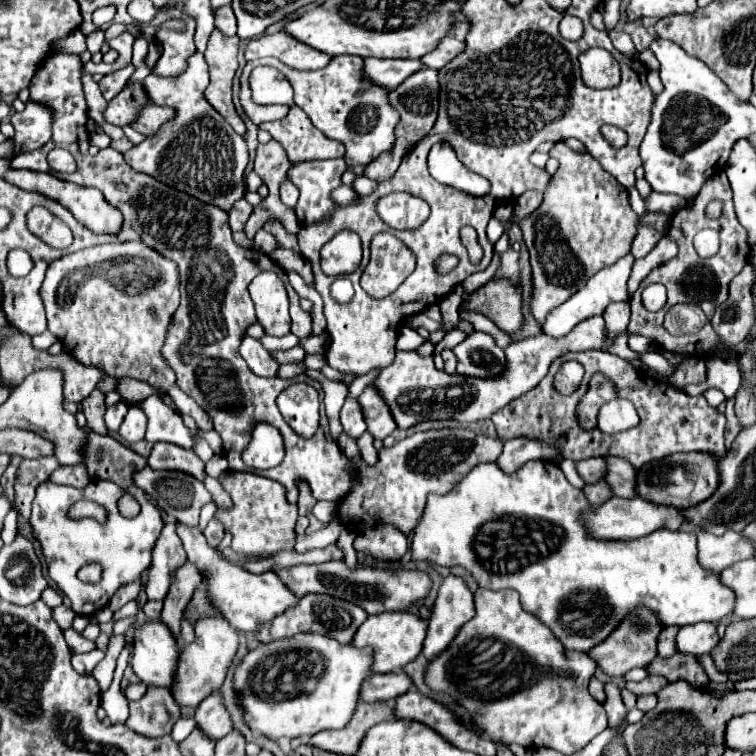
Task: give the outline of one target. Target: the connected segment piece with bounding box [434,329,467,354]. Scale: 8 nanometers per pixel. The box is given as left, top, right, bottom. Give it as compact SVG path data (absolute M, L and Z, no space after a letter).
M454 329L450 332L448 332L445 337L436 345L435 347L435 354L439 354L442 352L443 349L445 348L453 348L462 340L464 340L467 337L467 335L458 329Z

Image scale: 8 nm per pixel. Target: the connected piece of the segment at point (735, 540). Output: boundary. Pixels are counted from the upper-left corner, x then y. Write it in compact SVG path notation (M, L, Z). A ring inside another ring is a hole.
M698 532L698 562L710 572L720 574L724 568L752 556L754 548L738 532L726 532L724 536Z

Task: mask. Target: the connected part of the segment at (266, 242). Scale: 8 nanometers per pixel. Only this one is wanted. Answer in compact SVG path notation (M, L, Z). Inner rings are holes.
M258 230L258 234L255 235L254 241L254 249L258 249L258 251L267 255L278 248L275 237L270 234L270 232L266 232L266 230Z

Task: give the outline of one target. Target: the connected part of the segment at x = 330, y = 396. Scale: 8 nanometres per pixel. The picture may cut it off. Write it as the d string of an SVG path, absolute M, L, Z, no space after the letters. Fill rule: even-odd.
M306 369L305 374L313 379L318 380L324 387L324 405L326 415L328 416L330 435L337 442L343 431L340 423L340 410L348 394L347 385L341 382L328 380L320 371Z

